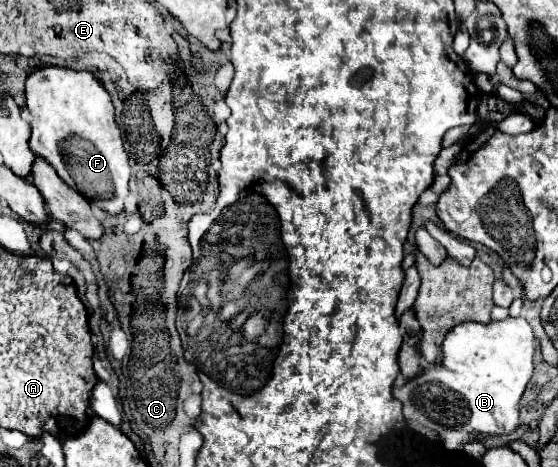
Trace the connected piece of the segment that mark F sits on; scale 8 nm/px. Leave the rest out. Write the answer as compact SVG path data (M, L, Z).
M40 68L26 80L26 106L30 112L32 126L30 150L44 158L68 186L78 190L94 206L112 216L122 214L124 200L130 194L130 166L128 154L124 150L122 132L114 120L114 106L104 86L90 72L76 72L68 68Z

